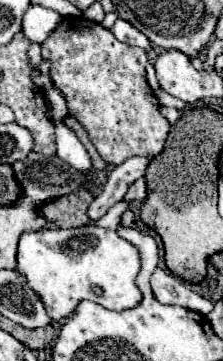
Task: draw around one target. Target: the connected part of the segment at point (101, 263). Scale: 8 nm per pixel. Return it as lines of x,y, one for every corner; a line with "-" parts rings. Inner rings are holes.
96,223
76,229
40,229
22,233
16,271
26,277
30,289
44,303
52,321
62,321
72,315
84,299
96,301
112,311
132,309
142,299
134,285
140,271
136,247
124,241
116,231
102,229

